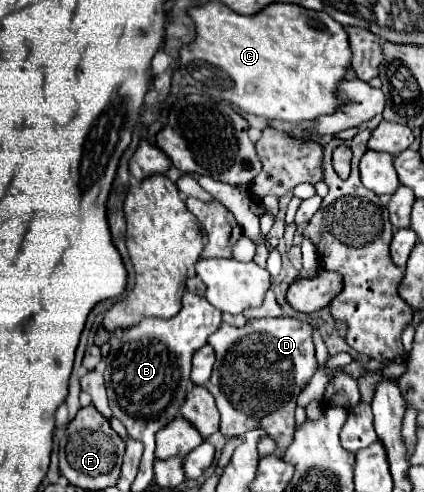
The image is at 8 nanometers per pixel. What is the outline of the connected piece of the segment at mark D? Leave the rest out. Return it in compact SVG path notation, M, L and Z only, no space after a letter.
M290 317L256 319L248 321L240 329L228 323L220 323L220 327L208 337L208 345L212 345L216 351L216 363L206 387L212 391L220 411L220 433L224 437L238 437L250 429L264 429L266 435L276 441L278 453L284 453L294 439L296 399L318 369L312 345L312 325Z

